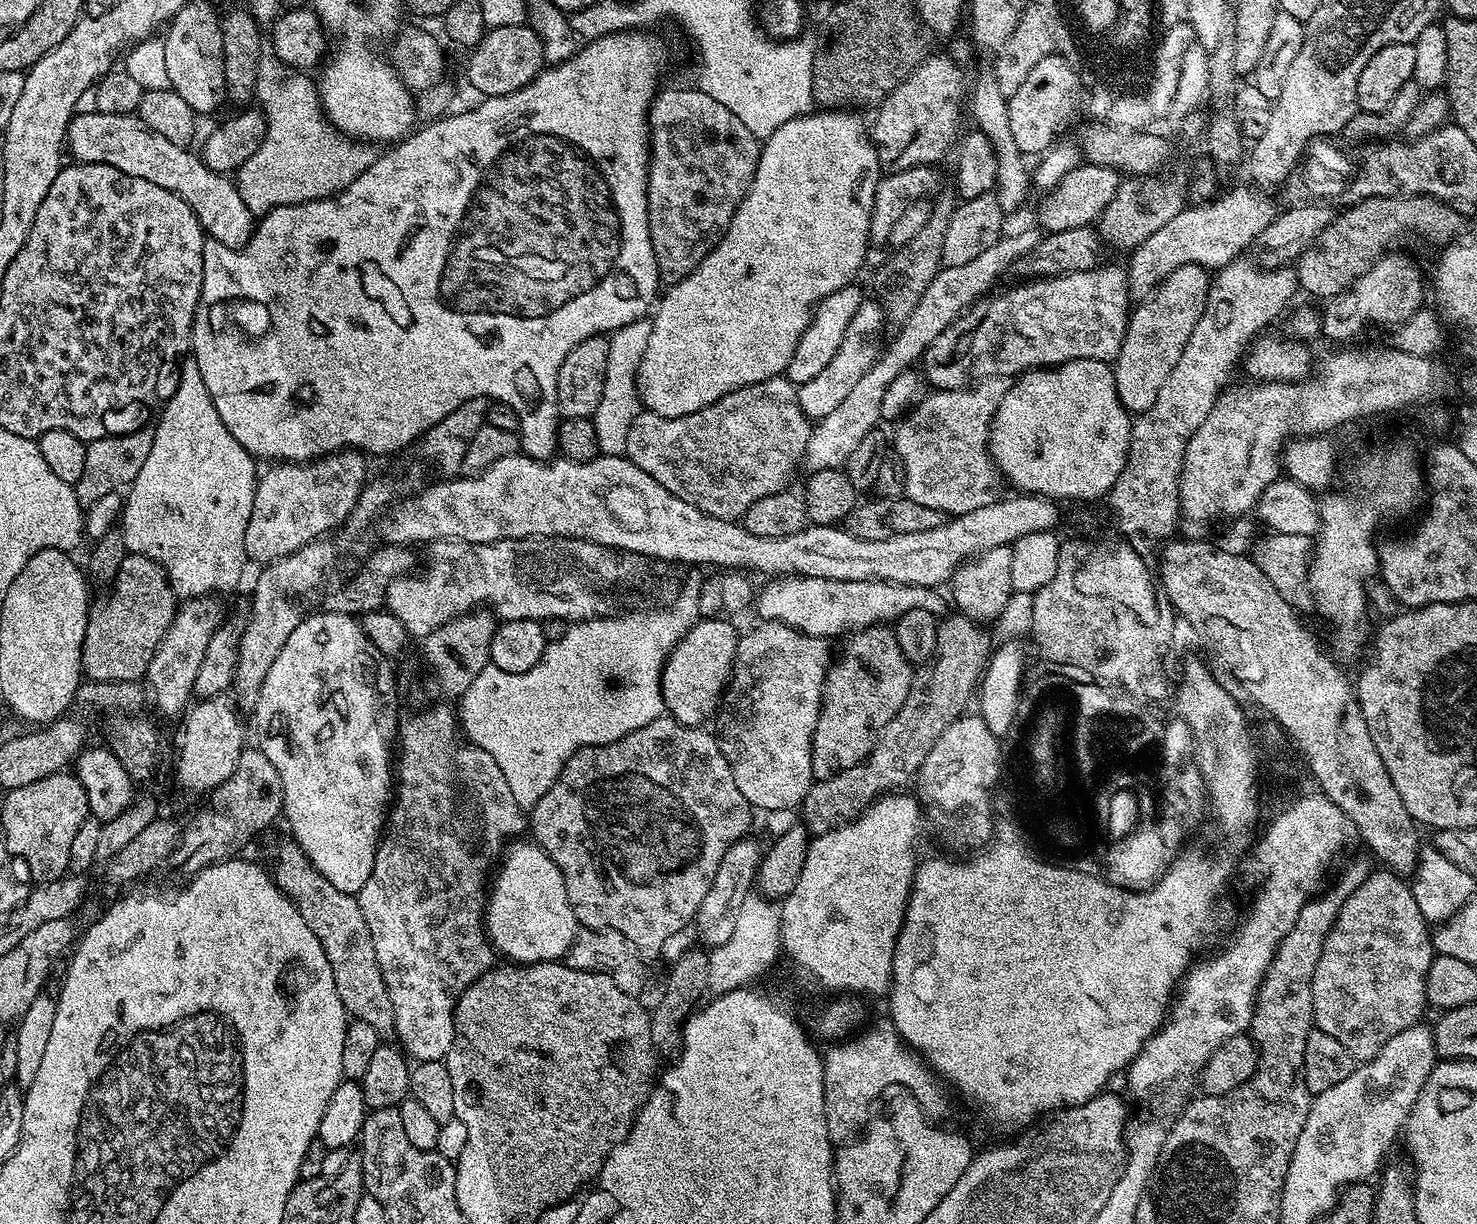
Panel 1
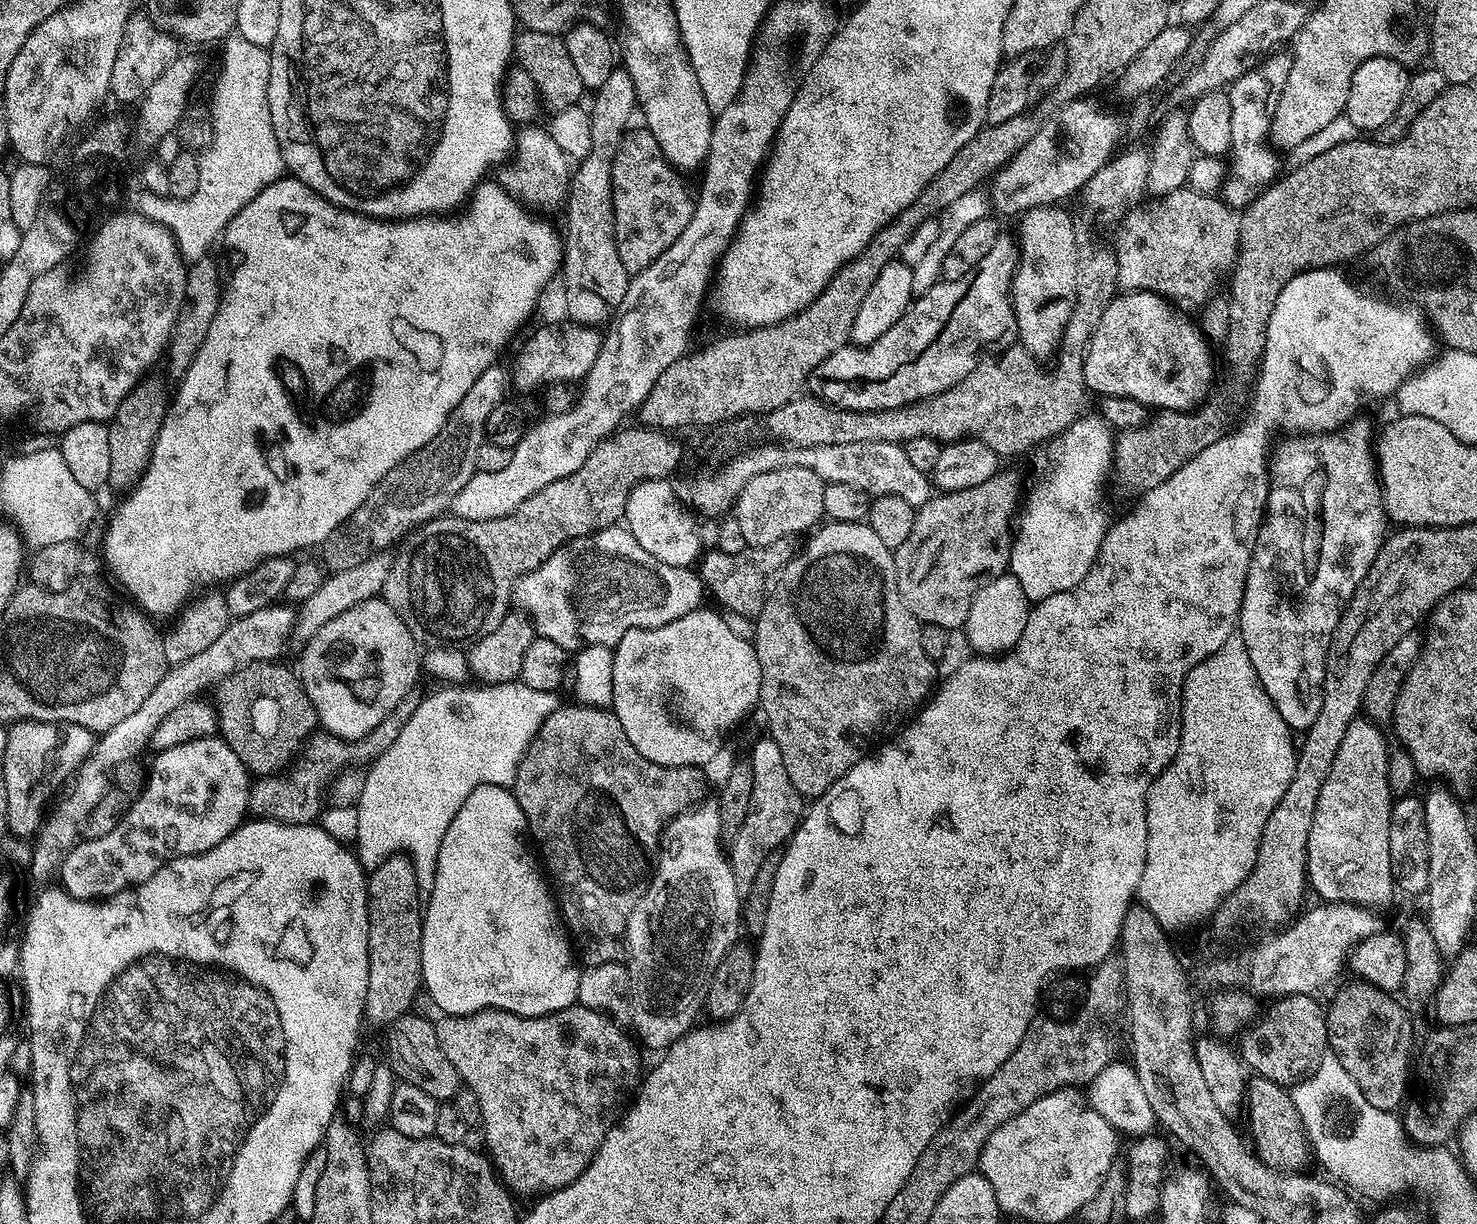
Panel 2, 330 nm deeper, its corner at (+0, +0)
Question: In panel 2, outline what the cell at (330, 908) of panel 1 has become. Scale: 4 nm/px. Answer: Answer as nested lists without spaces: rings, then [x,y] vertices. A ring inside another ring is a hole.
[[[409,1014],[398,1018],[387,1029],[388,1056],[393,1077],[399,1078],[410,1086],[418,1086],[418,1090],[426,1090],[430,1098],[438,1102],[448,1102],[453,1099],[456,1091],[461,1091],[462,1081],[458,1070],[446,1058],[442,1046],[438,1042],[436,1024],[428,1021],[424,1016]]]

